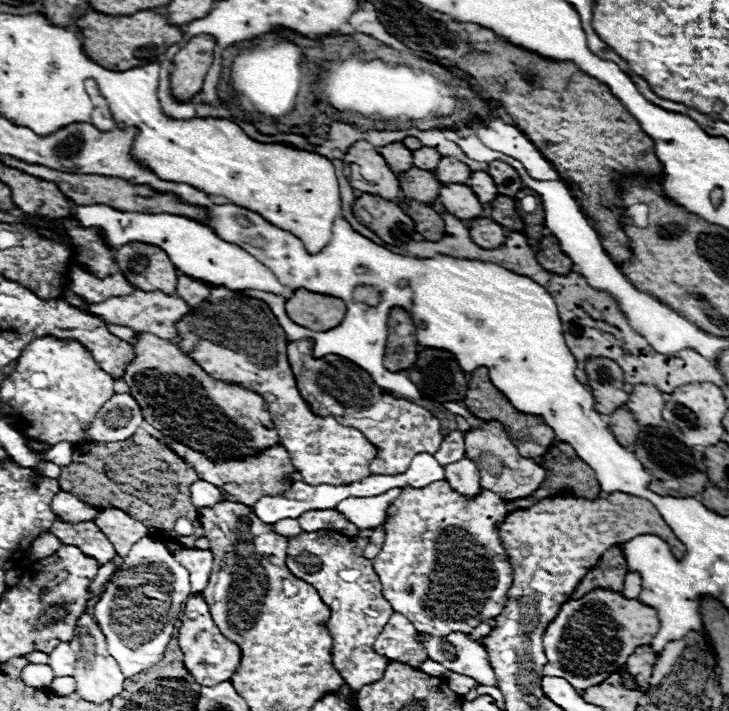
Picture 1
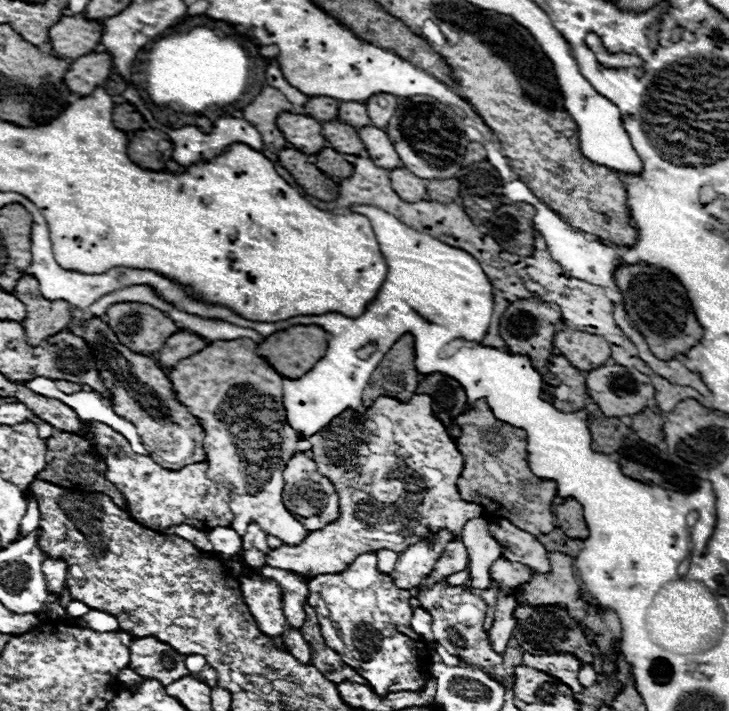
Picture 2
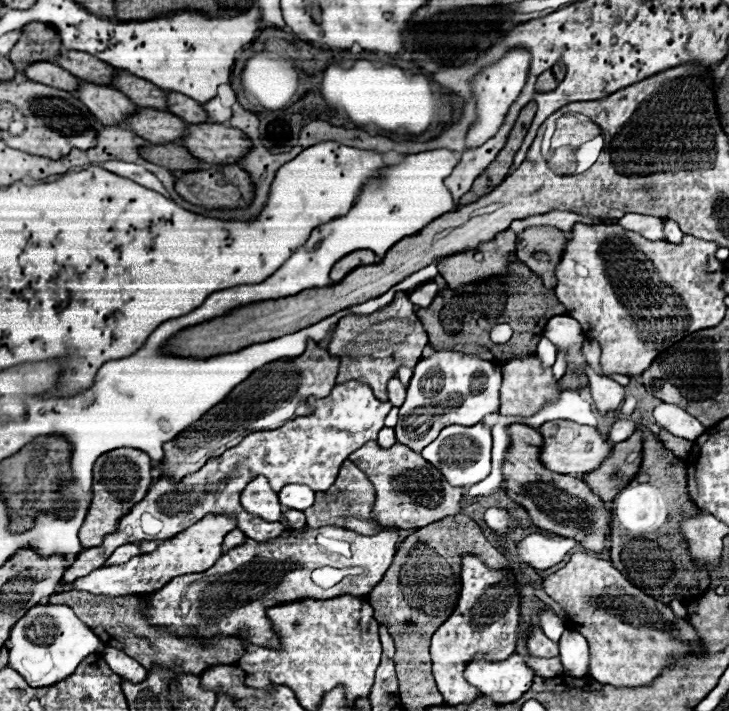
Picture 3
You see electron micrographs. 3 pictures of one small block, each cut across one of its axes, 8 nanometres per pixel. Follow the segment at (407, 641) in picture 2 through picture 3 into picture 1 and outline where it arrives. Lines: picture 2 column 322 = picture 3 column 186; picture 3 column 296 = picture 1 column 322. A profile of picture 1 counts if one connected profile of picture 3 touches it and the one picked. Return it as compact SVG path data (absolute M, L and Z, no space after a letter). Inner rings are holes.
M332 530L302 532L288 540L286 558L290 572L296 578L312 584L322 602L330 608L328 632L332 636L332 662L352 690L360 690L362 686L382 678L388 658L376 654L372 646L394 612L382 594L382 584L378 582L372 562L362 556L368 542L368 538L348 538ZM342 570L358 570L360 576L354 582L344 582L340 578Z

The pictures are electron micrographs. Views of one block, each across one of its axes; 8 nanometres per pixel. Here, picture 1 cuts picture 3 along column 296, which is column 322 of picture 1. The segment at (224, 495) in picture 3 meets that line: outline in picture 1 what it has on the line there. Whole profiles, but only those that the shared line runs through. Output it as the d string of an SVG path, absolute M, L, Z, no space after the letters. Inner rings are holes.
M212 286L210 296L206 298L206 316L186 314L182 320L174 324L174 328L178 332L176 344L184 350L184 354L188 354L194 362L198 362L206 374L210 374L216 380L240 384L256 394L262 394L264 400L268 400L268 410L272 422L276 424L280 444L288 450L294 468L302 474L302 480L306 484L344 486L372 476L370 462L378 454L376 446L362 432L338 424L332 416L322 418L312 412L310 404L300 396L296 378L292 374L292 366L286 358L286 334L278 324L276 316L272 314L272 310L264 302L260 302L258 298L244 296L238 290L230 290L226 286Z

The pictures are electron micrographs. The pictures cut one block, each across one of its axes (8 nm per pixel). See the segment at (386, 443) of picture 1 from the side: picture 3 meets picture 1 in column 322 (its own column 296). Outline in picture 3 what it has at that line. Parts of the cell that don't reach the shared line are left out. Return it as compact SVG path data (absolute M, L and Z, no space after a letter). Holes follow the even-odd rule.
M310 340L306 352L300 354L298 358L276 360L276 362L270 362L270 364L254 370L218 406L210 408L202 420L198 420L194 426L186 428L182 434L178 434L178 438L164 444L166 458L160 462L160 476L170 476L172 480L184 478L186 470L182 470L182 460L188 464L194 450L204 448L216 436L230 434L232 430L242 426L246 420L268 418L268 428L274 428L274 426L286 424L290 418L296 418L298 414L312 414L314 408L308 406L308 398L310 396L324 398L326 394L330 394L330 390L336 386L338 364L340 364L338 358L332 358L326 350L322 350L316 342Z

